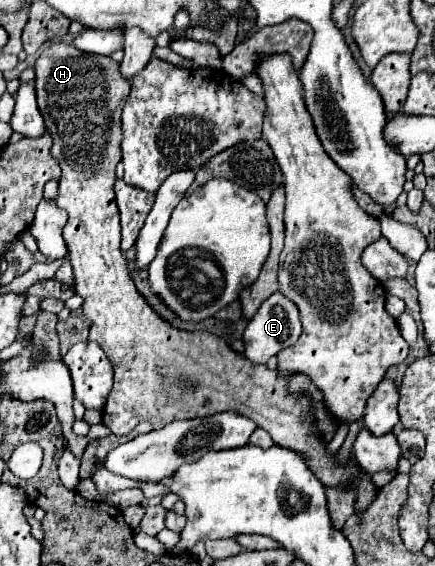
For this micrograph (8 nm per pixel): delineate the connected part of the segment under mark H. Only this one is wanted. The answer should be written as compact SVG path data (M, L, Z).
M53 41L53 43L49 43L47 51L45 51L41 57L37 57L37 61L35 61L35 75L37 75L37 77L35 77L35 89L37 89L39 111L41 111L43 119L45 119L47 131L49 131L51 137L53 137L51 153L53 153L53 157L59 161L61 169L63 169L61 179L59 179L59 197L55 199L55 203L57 203L59 209L67 211L67 215L69 215L69 221L67 221L67 225L65 225L65 229L63 229L63 239L65 239L67 249L69 249L69 263L73 265L75 293L83 297L83 307L81 307L81 309L83 309L83 315L91 321L89 341L91 341L91 343L97 343L97 345L105 351L107 359L111 361L111 365L113 365L113 369L115 369L115 383L113 383L113 389L111 389L111 393L109 393L109 397L107 397L107 403L105 403L105 407L103 407L103 425L107 425L107 427L111 429L111 433L115 433L115 435L127 435L127 433L129 433L137 423L141 423L141 421L149 421L149 423L153 425L153 429L161 429L161 427L165 427L167 423L171 423L171 421L175 421L175 419L195 419L195 417L215 415L215 413L221 413L221 411L235 411L235 413L239 413L239 415L255 421L257 427L265 429L265 431L273 437L273 443L275 443L275 445L281 445L281 447L293 449L293 451L297 451L297 453L303 453L303 455L307 457L307 461L309 461L309 467L313 467L315 477L317 477L323 485L327 485L327 487L339 487L339 485L349 485L349 487L353 487L355 493L357 493L355 515L363 515L363 513L367 511L367 507L373 503L373 497L377 495L377 485L371 481L371 475L361 469L361 465L357 463L355 457L349 457L345 463L339 463L339 461L337 461L337 453L329 453L329 451L327 451L327 441L325 441L325 439L315 431L315 427L313 427L315 421L313 421L311 397L309 397L307 393L291 393L291 391L289 391L289 381L291 381L293 375L287 375L287 377L285 377L285 375L281 375L277 369L271 371L267 365L253 365L253 363L249 363L241 353L233 351L233 349L225 343L225 339L221 339L221 337L217 337L217 335L213 335L213 333L209 333L209 331L205 331L205 329L201 329L201 331L183 331L183 329L173 327L167 319L163 319L163 317L147 303L147 299L139 293L137 285L133 283L133 277L131 277L131 273L129 273L129 269L127 269L127 267L129 267L127 257L125 257L125 253L121 251L119 209L117 209L115 193L113 193L113 183L115 183L115 179L117 179L117 177L115 177L115 167L117 167L117 163L121 161L121 109L123 109L123 105L125 105L127 97L129 97L129 81L119 75L119 65L117 65L111 57L85 53L85 51L75 49L71 43L67 45L67 43L63 43L63 41L61 41L61 43L59 43L59 41Z

